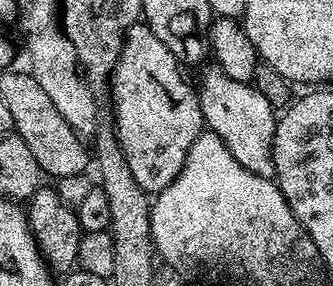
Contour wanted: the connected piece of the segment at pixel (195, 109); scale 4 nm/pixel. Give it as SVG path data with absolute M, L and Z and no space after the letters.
M138 22L128 29L119 61L109 80L109 100L115 103L113 125L118 133L125 161L128 162L137 186L148 194L164 192L179 177L189 154L189 146L193 146L193 142L205 128L196 89L187 85L182 70L184 71L180 61L176 60L169 46L165 46L165 42L161 42L161 38L153 34L146 22Z

